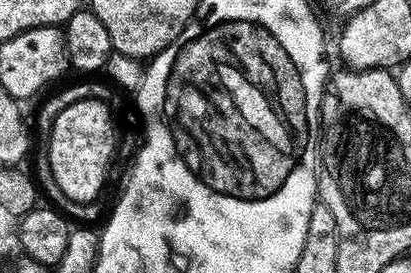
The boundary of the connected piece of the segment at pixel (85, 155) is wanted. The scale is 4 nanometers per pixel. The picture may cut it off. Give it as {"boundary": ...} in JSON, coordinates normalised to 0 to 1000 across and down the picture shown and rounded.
{"boundary":[[[207,363],[165,385],[165,399],[136,429],[117,484],[122,527],[107,538],[107,560],[127,604],[127,648],[136,648],[139,711],[219,751],[246,707],[277,582],[277,421],[268,403],[270,381],[246,363]]]}

